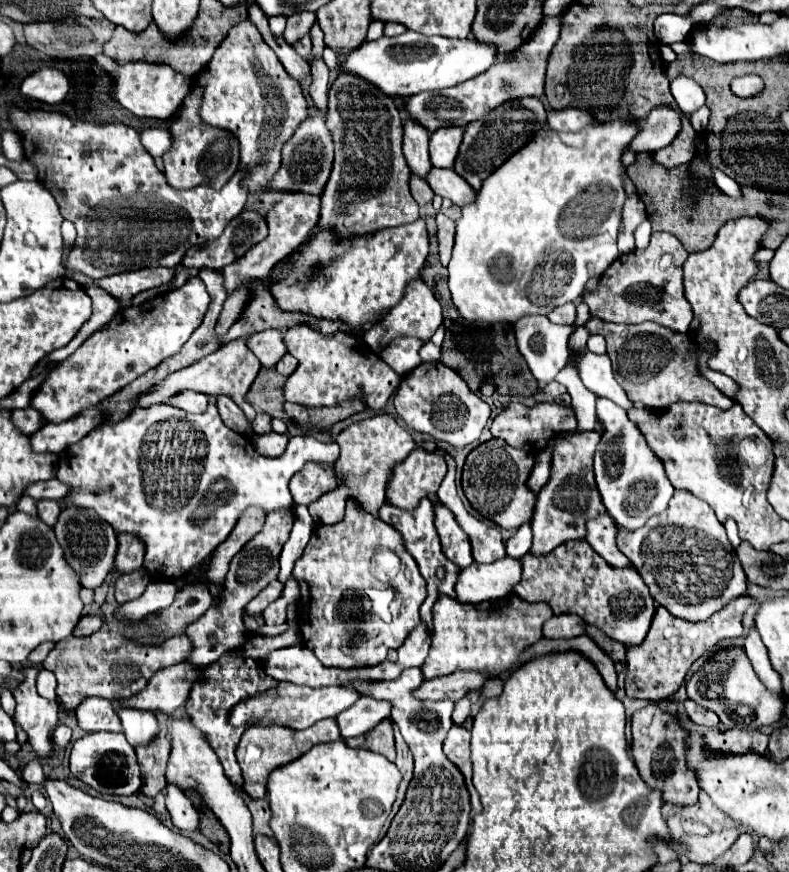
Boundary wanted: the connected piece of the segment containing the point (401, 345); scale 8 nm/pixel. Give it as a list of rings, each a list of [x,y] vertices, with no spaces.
[[[401,338],[381,358],[391,368],[395,368],[395,372],[399,376],[403,376],[403,374],[409,374],[411,370],[415,370],[421,364],[421,358],[419,358],[419,348],[421,346],[423,346],[423,342],[415,342],[415,338]]]

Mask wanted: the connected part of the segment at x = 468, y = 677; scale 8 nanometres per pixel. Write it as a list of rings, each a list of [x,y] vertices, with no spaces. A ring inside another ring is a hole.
[[[455,672],[449,676],[439,676],[433,680],[425,680],[419,688],[413,690],[413,696],[417,700],[461,700],[465,696],[467,690],[471,688],[481,688],[483,682],[487,678],[483,678],[483,674],[471,674],[471,672]]]

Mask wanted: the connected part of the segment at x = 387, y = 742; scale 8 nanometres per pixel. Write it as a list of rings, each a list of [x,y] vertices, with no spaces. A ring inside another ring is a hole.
[[[385,718],[379,726],[375,726],[375,730],[357,736],[357,738],[347,738],[345,744],[349,748],[363,748],[363,750],[371,750],[377,754],[383,754],[387,760],[395,760],[395,740],[393,740],[393,722],[389,718]]]

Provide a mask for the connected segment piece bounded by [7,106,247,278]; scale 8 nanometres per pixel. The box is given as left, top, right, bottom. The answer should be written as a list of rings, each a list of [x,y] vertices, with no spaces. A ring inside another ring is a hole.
[[[11,106],[7,114],[9,122],[21,134],[25,160],[37,166],[37,180],[55,196],[63,218],[71,220],[77,228],[77,240],[65,266],[67,274],[79,270],[89,278],[105,278],[109,274],[151,266],[177,268],[189,248],[199,248],[219,238],[227,222],[241,214],[245,206],[247,194],[239,186],[241,172],[237,172],[219,192],[203,186],[185,192],[171,188],[157,170],[153,156],[141,146],[139,132],[121,122],[95,124],[59,112],[25,110],[17,106]]]

